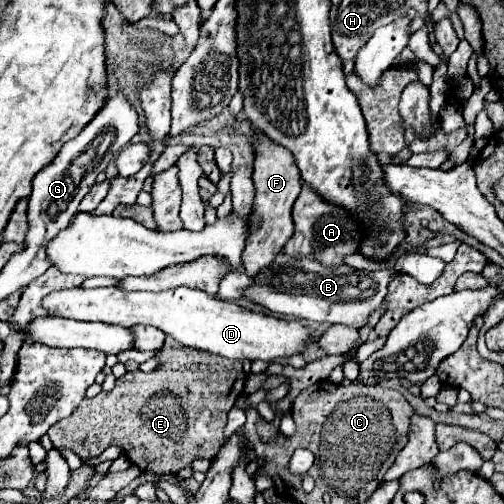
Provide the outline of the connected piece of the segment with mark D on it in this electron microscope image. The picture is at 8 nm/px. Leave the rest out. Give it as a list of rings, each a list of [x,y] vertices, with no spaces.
[[[117,287],[103,289],[61,289],[45,297],[43,309],[49,315],[77,319],[77,321],[99,321],[121,327],[131,325],[153,325],[165,335],[171,335],[177,343],[211,351],[229,359],[263,359],[271,361],[275,357],[287,357],[301,353],[305,343],[315,341],[313,335],[297,321],[283,321],[273,315],[253,313],[235,303],[227,303],[199,289],[169,289],[169,291],[121,291]]]

